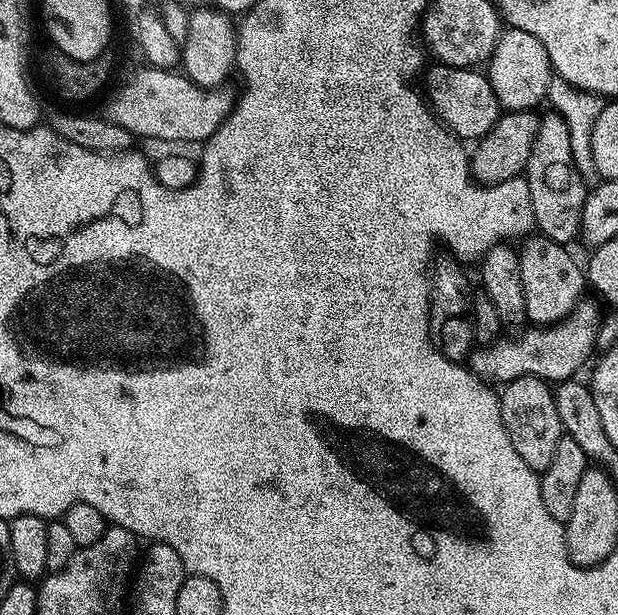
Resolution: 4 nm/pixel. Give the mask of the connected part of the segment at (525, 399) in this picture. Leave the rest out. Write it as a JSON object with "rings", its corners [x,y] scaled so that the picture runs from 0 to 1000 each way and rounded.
{"rings":[[[841,611],[822,620],[816,637],[809,639],[812,686],[824,706],[832,732],[858,763],[877,771],[900,737],[901,719],[909,714],[911,701],[900,670],[896,639],[890,626],[867,611]]]}

